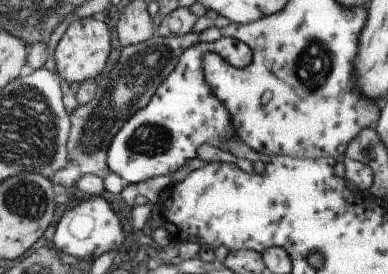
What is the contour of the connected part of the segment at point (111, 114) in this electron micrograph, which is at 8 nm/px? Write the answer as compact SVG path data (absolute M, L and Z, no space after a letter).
M190 31L166 38L152 34L145 41L126 45L121 50L118 62L95 85L96 97L84 105L78 105L69 114L69 164L49 178L55 189L70 192L82 175L96 175L103 179L108 174L105 156L111 138L132 113L148 102L164 76L176 68L175 64L182 51L198 40L199 32Z

